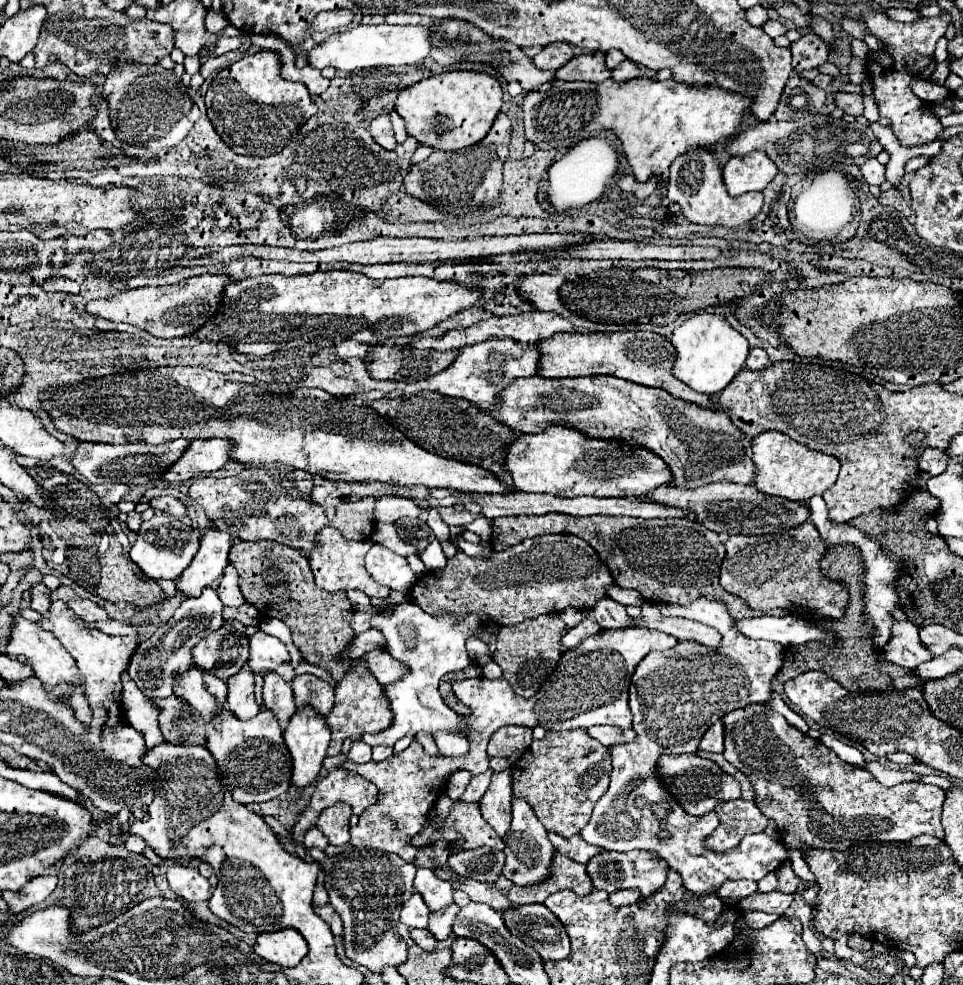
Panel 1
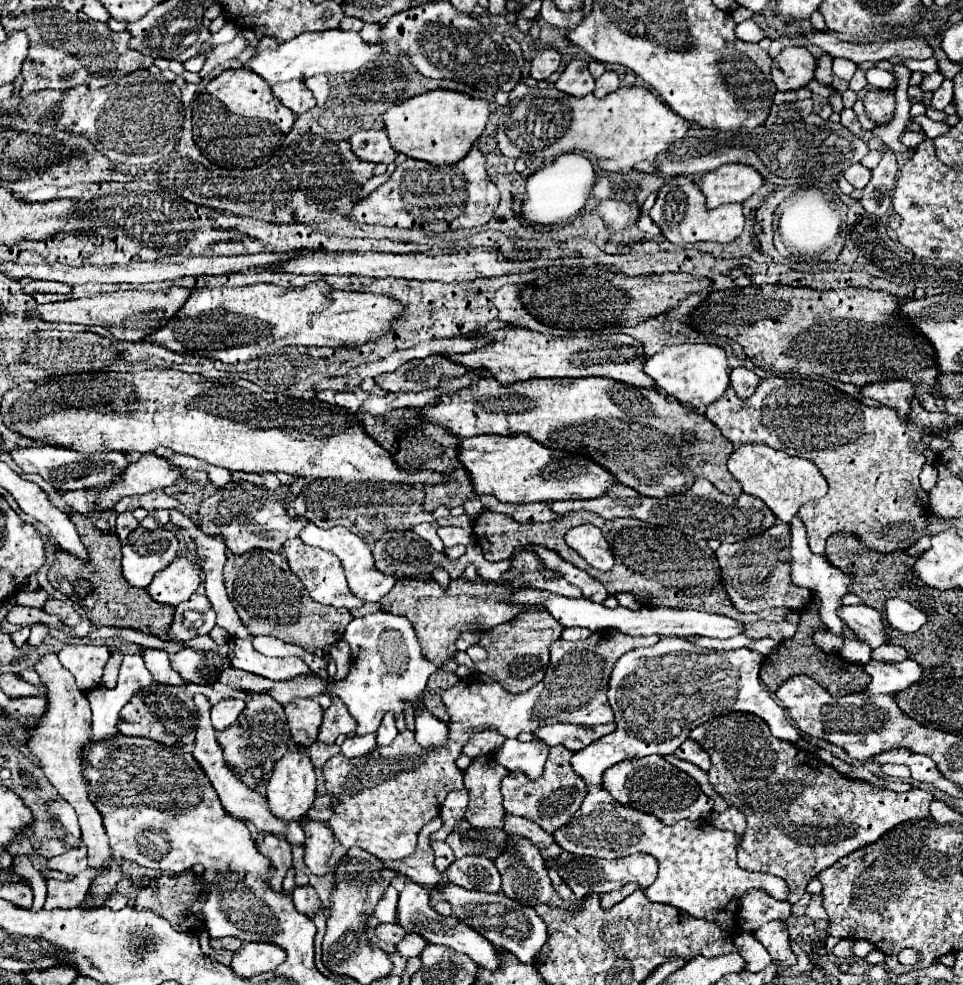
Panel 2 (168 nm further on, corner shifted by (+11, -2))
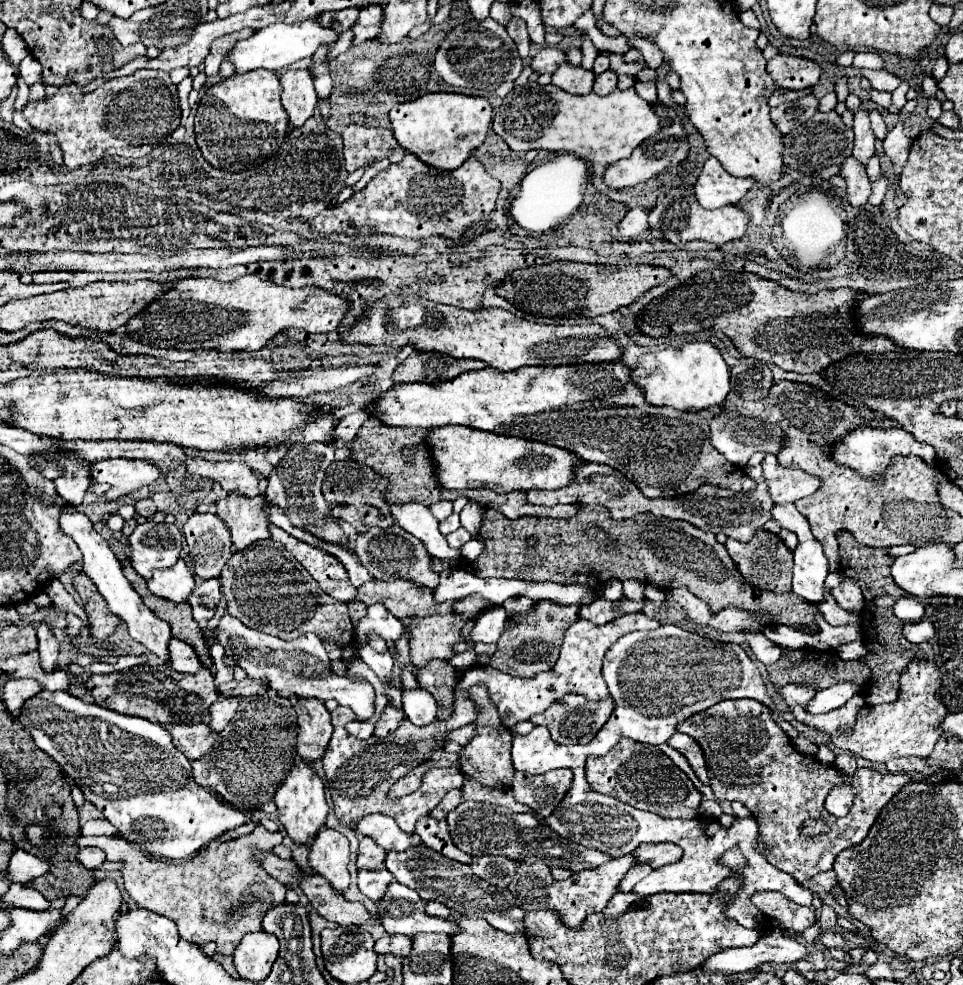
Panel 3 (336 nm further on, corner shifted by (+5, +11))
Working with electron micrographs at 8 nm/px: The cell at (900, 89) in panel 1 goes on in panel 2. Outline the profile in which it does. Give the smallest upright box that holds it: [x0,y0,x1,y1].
[864,91,894,125]

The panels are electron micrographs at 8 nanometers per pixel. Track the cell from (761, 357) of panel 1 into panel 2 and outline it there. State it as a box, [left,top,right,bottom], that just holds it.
[730,367,760,399]

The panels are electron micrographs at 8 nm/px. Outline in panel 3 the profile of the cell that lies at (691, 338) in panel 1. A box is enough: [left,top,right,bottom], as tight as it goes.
[632,342,730,410]

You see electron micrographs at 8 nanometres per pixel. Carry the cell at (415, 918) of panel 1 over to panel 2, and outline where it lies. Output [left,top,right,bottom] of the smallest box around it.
[374,885,398,923]

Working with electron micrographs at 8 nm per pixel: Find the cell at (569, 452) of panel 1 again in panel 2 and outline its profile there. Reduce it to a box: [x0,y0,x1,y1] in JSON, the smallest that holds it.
[458,435,616,503]

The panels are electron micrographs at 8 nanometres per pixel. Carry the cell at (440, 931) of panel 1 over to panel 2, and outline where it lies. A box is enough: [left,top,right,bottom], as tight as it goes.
[396,933,426,959]

